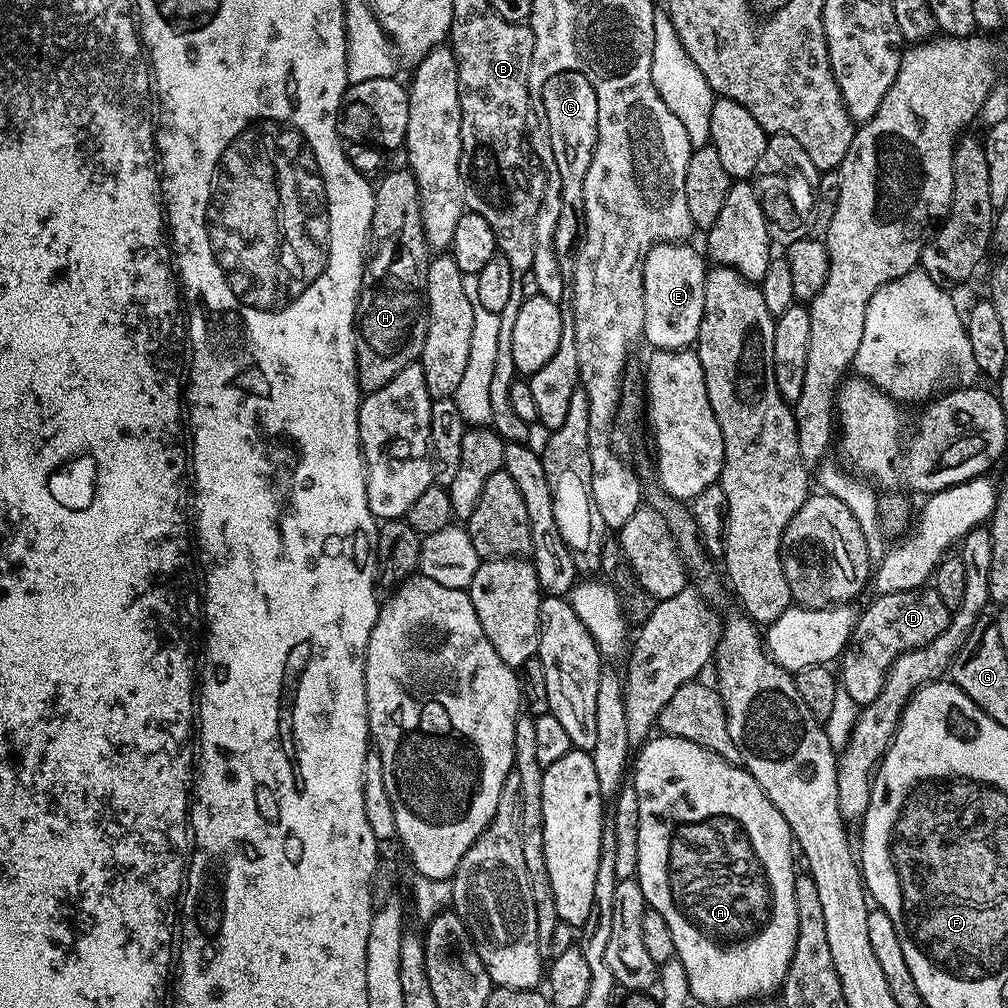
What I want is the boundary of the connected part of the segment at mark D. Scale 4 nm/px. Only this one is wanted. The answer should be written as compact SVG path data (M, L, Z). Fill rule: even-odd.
M925 586L922 588L915 588L915 590L906 590L905 592L886 592L880 595L877 595L877 600L873 602L872 605L869 606L865 612L862 612L862 615L859 617L858 623L854 629L854 640L855 643L860 643L857 646L856 652L860 656L852 656L848 660L848 665L844 668L844 676L842 672L842 688L843 691L846 691L850 694L850 698L855 700L857 705L861 705L864 701L864 696L875 696L878 698L880 694L882 694L882 690L884 689L884 683L888 678L888 672L892 669L892 664L895 663L896 659L903 655L904 652L911 652L915 653L917 650L923 649L920 648L923 646L931 645L932 641L939 638L939 636L948 629L950 623L950 609L946 606L946 602L942 602L942 598L936 593L935 587L932 586Z

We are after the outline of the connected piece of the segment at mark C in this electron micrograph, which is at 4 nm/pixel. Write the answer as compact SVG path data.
M580 72L554 74L551 83L544 88L544 105L546 106L546 118L543 123L547 124L550 134L550 146L547 151L554 158L554 162L558 162L558 175L562 177L562 194L560 196L564 200L558 222L550 230L550 236L552 236L550 248L556 254L556 261L562 274L568 278L571 277L576 265L576 249L584 231L584 183L586 182L586 170L590 170L590 158L596 149L596 131L598 130L596 87Z

